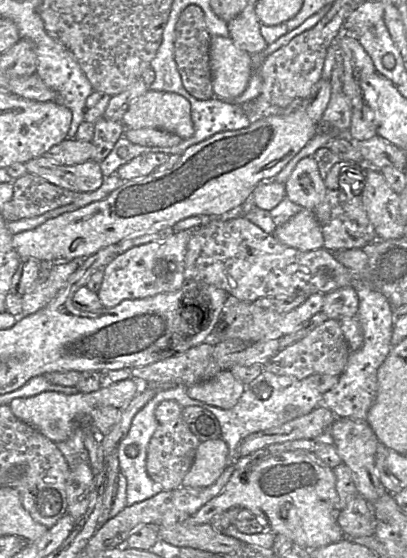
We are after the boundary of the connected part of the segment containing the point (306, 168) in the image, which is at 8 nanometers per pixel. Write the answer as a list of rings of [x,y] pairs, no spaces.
[[[313,156],[301,159],[285,183],[285,194],[293,203],[312,210],[326,193],[324,180]]]

